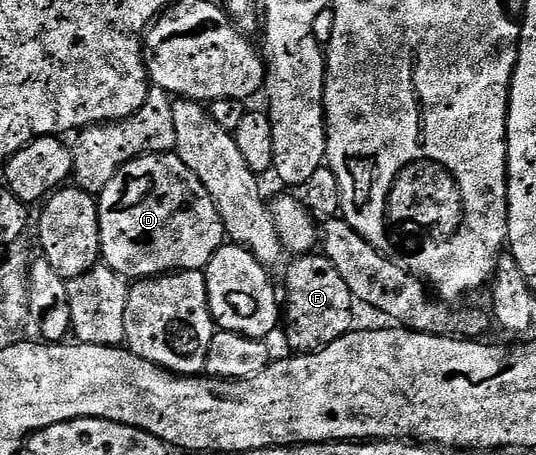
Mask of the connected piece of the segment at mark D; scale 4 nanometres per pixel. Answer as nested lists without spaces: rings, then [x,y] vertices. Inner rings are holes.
[[[175,152],[148,153],[126,162],[98,195],[101,260],[131,280],[180,269],[205,270],[225,240],[224,223],[205,185]]]

